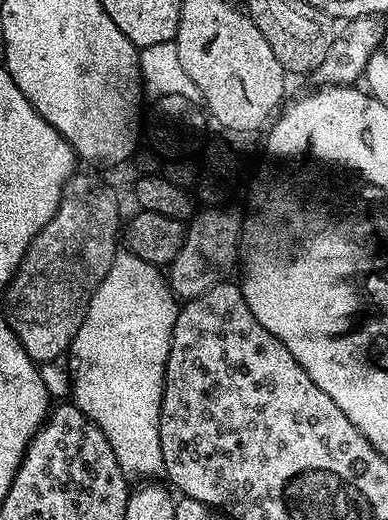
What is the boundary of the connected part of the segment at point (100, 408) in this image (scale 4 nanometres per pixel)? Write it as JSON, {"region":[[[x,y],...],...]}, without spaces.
{"region":[[[128,250],[118,251],[111,262],[111,270],[107,270],[93,291],[87,314],[67,353],[69,376],[73,379],[72,403],[83,410],[87,418],[96,422],[99,430],[103,430],[107,442],[111,442],[111,450],[115,450],[119,466],[129,478],[157,478],[165,471],[163,446],[159,442],[159,418],[165,389],[167,354],[178,311],[179,300],[169,287],[166,273],[158,265],[143,262],[143,258]]]}

